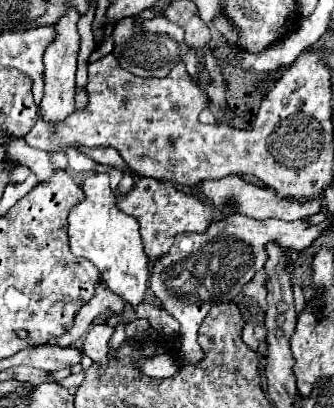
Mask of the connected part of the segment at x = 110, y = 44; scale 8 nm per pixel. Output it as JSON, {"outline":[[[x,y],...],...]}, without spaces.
{"outline":[[[111,36],[107,37],[103,42],[103,44],[101,45],[101,48],[96,49],[92,52],[88,62],[92,63],[93,61],[100,59],[101,57],[111,53],[113,49],[114,49],[114,40]]]}

